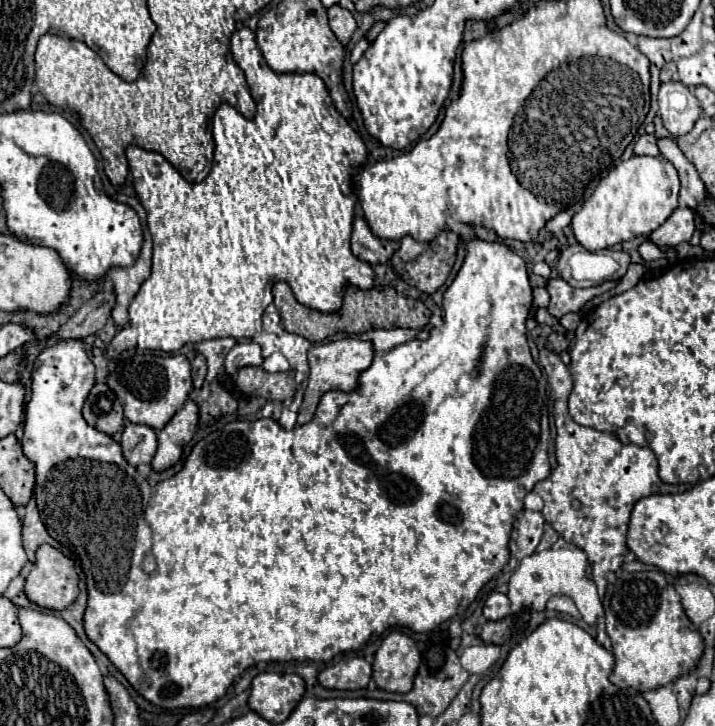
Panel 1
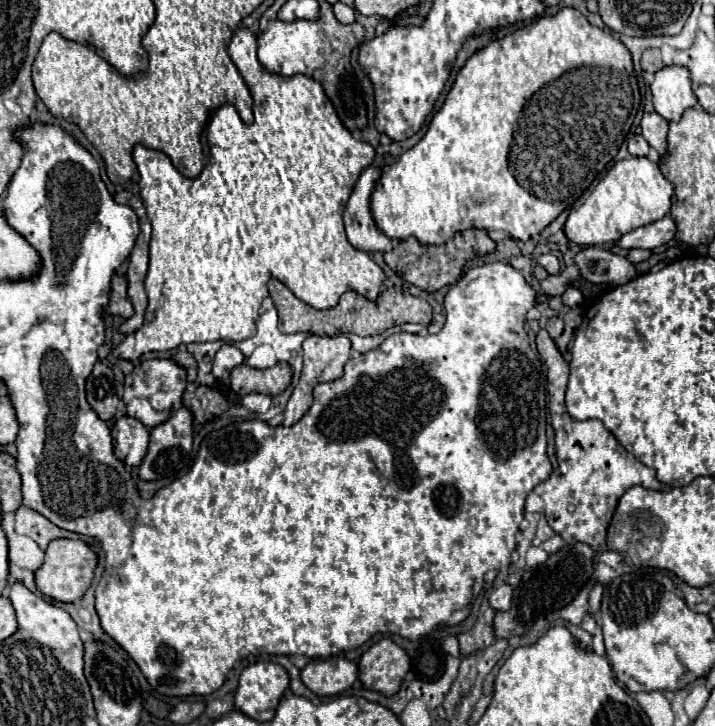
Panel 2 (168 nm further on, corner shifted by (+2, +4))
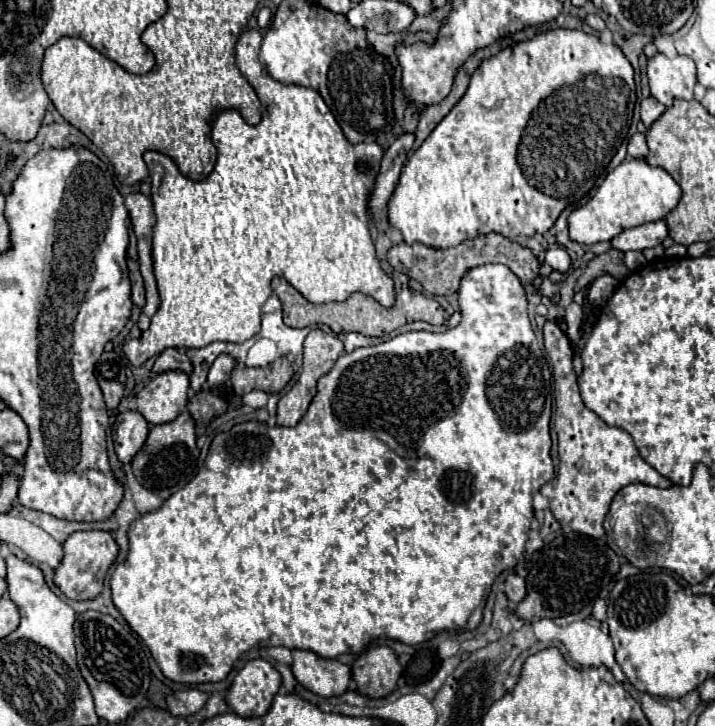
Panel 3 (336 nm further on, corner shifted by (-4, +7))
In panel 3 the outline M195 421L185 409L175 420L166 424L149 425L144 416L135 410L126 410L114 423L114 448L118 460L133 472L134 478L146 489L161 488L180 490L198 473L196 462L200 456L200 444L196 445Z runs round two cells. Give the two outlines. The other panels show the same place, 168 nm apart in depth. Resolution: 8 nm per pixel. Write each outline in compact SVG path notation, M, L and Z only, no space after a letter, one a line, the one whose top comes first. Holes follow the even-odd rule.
M185 409L175 420L166 424L151 425L142 449L134 456L129 470L134 478L146 489L157 491L161 488L180 490L184 488L194 475L198 473L196 462L200 456L200 444L196 445L197 435L195 421L190 412Z
M126 410L114 423L114 448L118 460L130 467L132 459L142 449L149 433L149 422L135 410Z

